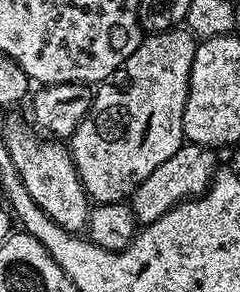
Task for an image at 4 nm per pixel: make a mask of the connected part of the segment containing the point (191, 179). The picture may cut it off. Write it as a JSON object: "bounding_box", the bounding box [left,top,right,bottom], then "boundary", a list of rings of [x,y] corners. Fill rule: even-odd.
{"bounding_box":[131,142,218,226],"boundary":[[[186,142],[179,150],[175,150],[175,154],[171,154],[171,158],[167,158],[167,162],[163,162],[163,166],[155,166],[155,170],[151,170],[151,174],[147,174],[143,182],[139,182],[131,197],[133,216],[138,225],[144,226],[163,218],[167,210],[171,210],[182,200],[202,196],[216,175],[217,156],[218,153],[212,148]]]}

